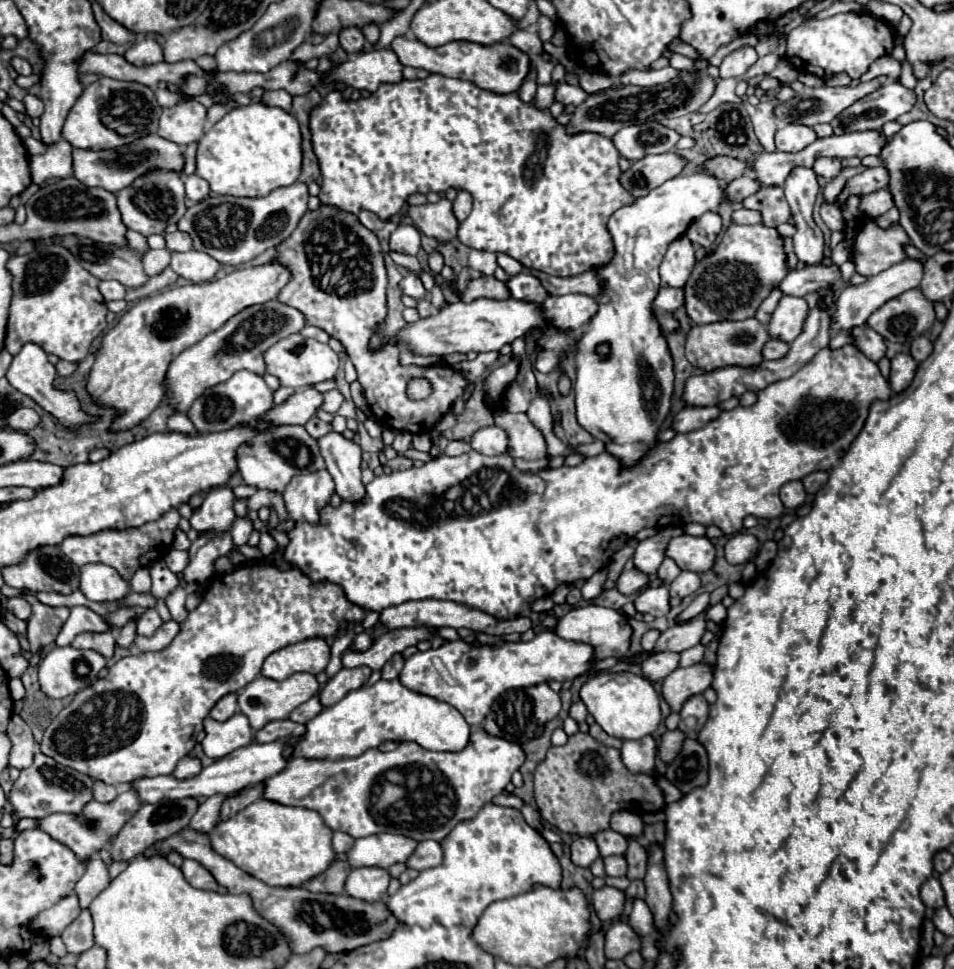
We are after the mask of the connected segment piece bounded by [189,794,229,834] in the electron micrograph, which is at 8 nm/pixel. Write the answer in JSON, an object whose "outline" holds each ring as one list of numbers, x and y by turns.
{"outline":[[215,794,215,796,209,796,197,810,197,814,193,816,193,822,189,824,189,828,195,828,195,830,201,830,201,832,211,832,219,820,219,810,221,810,221,804,223,800,227,800,229,796,225,794]]}

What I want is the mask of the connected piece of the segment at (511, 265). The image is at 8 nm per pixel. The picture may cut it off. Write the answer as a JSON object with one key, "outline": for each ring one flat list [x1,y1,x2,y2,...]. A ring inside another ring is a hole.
{"outline":[[497,254,497,264,499,264,509,276,515,276,515,274,519,274,519,272,523,270,521,262,517,262,515,258,511,258,511,256,507,256,507,254]]}

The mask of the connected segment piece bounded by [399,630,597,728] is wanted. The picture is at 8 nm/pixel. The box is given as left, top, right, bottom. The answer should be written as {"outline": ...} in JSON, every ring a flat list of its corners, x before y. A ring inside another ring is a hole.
{"outline":[[541,632,531,642,505,642,501,648,473,648,467,642,447,642,437,650,415,652,403,666,399,682,413,692,431,696,455,706,475,728,483,722,489,706,509,688,525,688,539,682,575,680,597,664,595,648,583,642,569,642,555,632]]}

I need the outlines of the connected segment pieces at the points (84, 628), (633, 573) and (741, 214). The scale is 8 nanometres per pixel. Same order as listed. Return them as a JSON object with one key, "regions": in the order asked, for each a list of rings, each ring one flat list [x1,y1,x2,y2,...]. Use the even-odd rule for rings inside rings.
{"regions":[[[75,606,75,608,71,608,71,616,63,624,55,644,69,646,79,632,107,632,107,630,109,630,109,626,103,624,99,614,95,614,93,610,89,610,85,606]],[[631,568,631,570,621,572,621,576,617,580,617,588,623,594,637,594,647,584,649,584,649,578,641,570,637,570,637,568]],[[741,208,732,214,732,222,737,224,755,224,761,223,763,216,760,212]]]}

